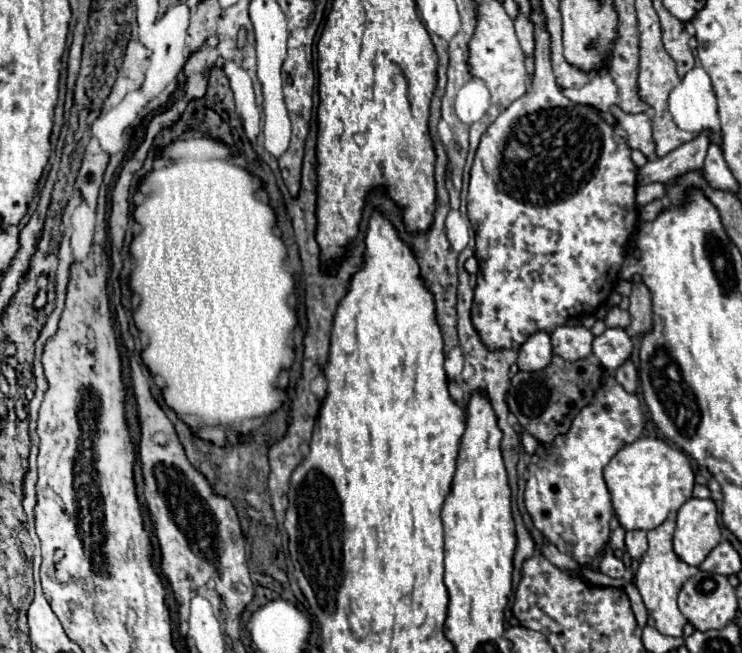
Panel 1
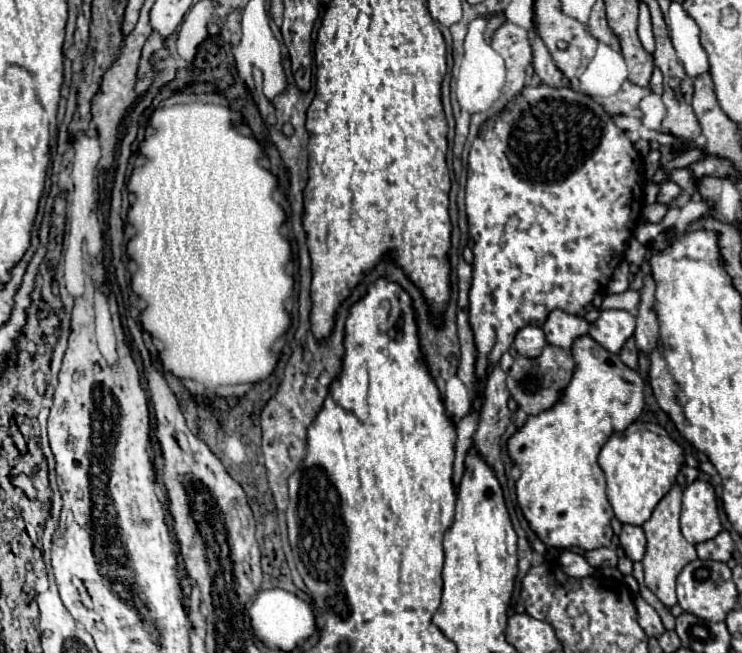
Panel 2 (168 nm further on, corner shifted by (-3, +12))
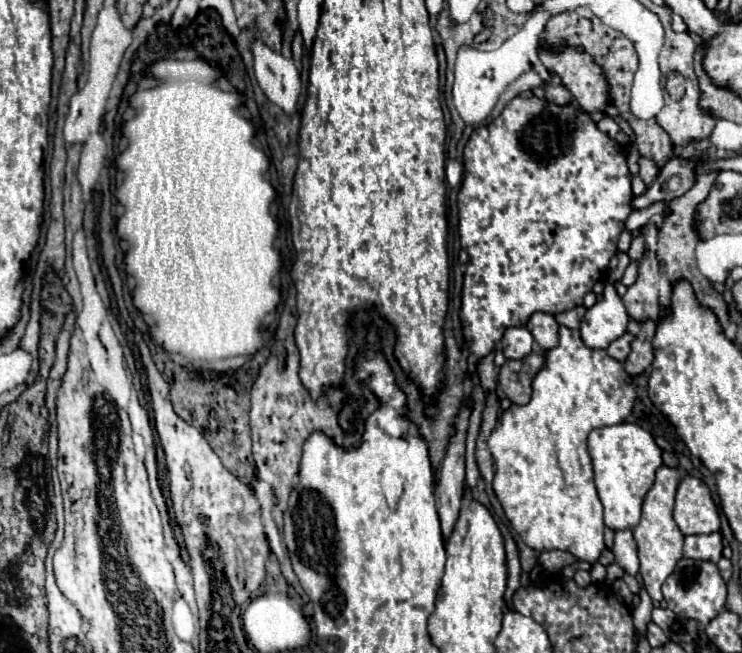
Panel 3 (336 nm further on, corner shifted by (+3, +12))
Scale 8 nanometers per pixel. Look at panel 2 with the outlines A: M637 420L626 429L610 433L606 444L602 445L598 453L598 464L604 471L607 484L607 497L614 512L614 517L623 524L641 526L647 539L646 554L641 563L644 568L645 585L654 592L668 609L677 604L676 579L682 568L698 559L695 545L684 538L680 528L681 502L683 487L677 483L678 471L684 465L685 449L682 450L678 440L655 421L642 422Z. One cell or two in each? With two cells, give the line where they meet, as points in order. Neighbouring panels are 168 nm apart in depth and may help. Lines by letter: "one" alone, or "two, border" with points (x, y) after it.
A: two, border (676, 483), (657, 502), (651, 512), (651, 516), (641, 526)

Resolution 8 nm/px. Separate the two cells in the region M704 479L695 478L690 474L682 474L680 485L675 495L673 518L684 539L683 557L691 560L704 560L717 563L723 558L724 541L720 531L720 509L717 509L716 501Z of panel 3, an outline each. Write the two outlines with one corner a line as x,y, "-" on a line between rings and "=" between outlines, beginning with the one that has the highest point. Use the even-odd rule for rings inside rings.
682,474
680,485
675,495
673,508
673,518
683,536
712,534
720,531
720,509
717,509
716,501
707,486
708,482
704,479
695,478
690,474
=
720,532
686,536
683,545
683,557
717,563
723,558
723,546
724,541

